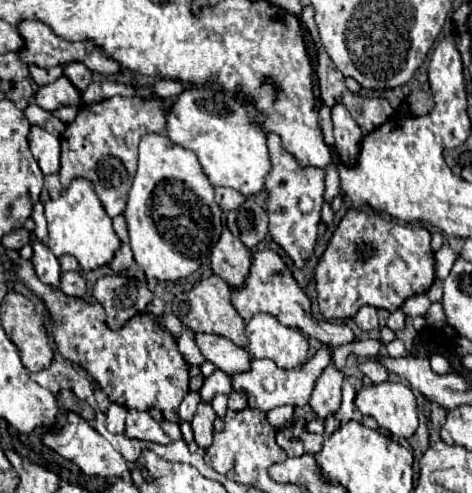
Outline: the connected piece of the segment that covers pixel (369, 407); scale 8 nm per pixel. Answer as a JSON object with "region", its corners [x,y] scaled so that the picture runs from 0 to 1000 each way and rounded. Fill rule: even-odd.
{"region":[[[809,775],[767,787],[754,803],[767,840],[797,848],[801,864],[847,888],[869,888],[886,868],[886,819],[873,791],[847,775]]]}

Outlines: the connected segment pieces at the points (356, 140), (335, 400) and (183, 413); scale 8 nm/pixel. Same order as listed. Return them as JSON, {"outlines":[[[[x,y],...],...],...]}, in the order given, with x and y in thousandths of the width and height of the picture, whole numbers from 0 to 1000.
{"outlines":[[[[729,211],[703,215],[703,247],[708,247],[708,284],[712,284],[712,304],[720,312],[720,325],[729,333],[750,333],[763,308],[763,288],[771,280],[767,264],[746,243]]],[[[691,742],[678,767],[669,771],[657,824],[678,848],[695,848],[720,828],[720,787],[725,787],[729,759],[708,742]]],[[[398,795],[398,803],[386,811],[386,819],[381,819],[381,832],[377,832],[377,844],[381,844],[381,852],[407,852],[407,844],[411,844],[411,836],[415,836],[415,824],[424,819],[424,799],[419,795]]]]}

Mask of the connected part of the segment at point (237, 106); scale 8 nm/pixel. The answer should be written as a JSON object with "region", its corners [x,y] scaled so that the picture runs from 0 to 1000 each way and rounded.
{"region":[[[453,174],[394,178],[369,199],[352,239],[356,280],[419,316],[419,329],[449,377],[487,377],[517,398],[559,385],[559,361],[572,349],[564,272],[504,199],[492,199]]]}

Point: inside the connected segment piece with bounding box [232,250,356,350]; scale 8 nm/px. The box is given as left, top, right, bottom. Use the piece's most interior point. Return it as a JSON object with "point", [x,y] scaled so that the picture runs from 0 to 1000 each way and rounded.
{"point":[572,584]}

